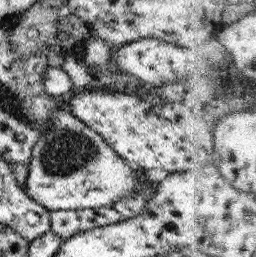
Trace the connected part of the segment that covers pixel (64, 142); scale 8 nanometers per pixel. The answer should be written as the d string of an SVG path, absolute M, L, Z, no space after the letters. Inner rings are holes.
M58 109L49 128L31 147L24 190L47 211L82 210L110 207L118 199L132 196L144 185L156 186L161 174L143 171L118 157L102 137L78 120L72 112Z

